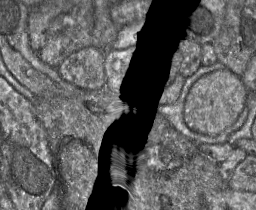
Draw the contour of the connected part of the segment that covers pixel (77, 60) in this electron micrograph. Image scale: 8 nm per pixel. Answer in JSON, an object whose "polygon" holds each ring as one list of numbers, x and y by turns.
{"polygon":[[94,46,82,48,57,67,61,77,84,90,97,90,106,85,105,51]]}

